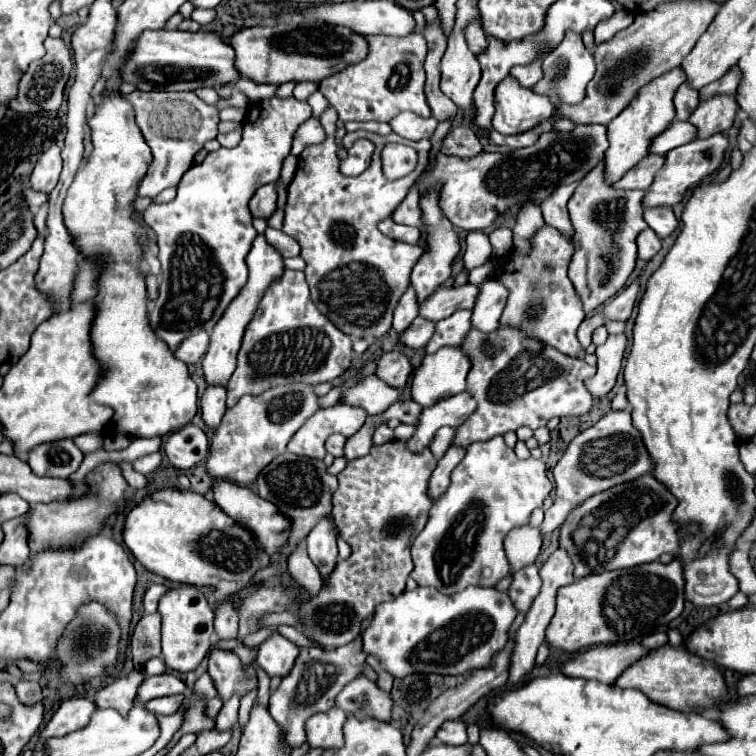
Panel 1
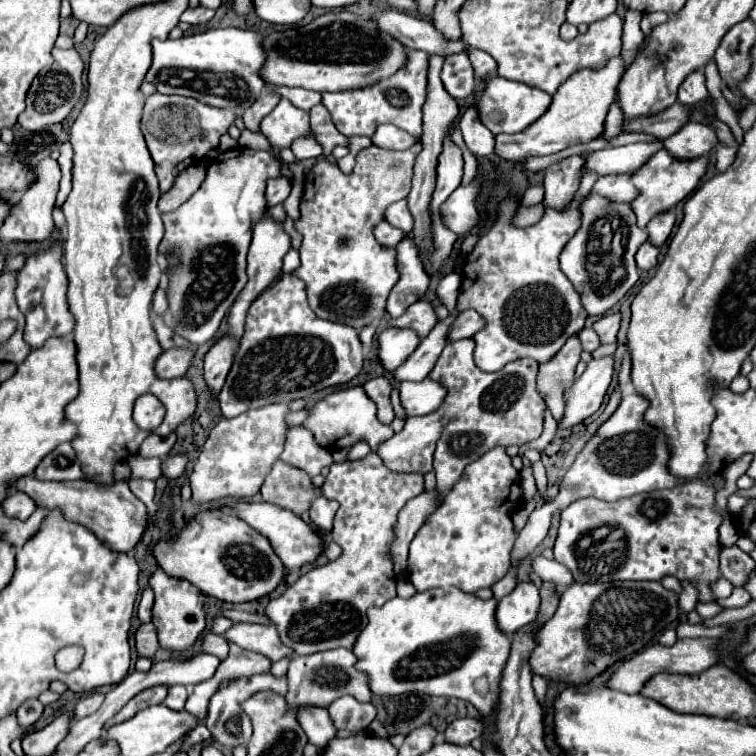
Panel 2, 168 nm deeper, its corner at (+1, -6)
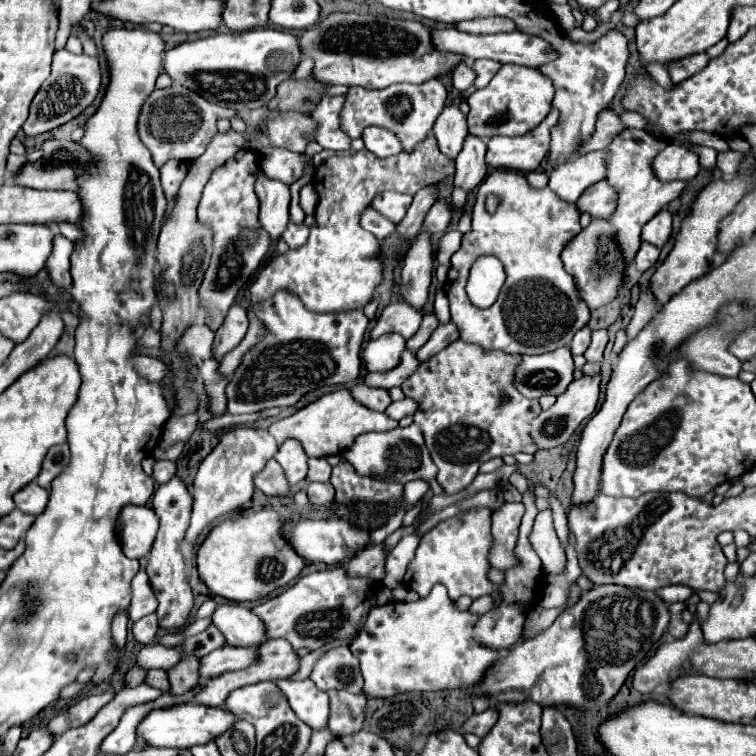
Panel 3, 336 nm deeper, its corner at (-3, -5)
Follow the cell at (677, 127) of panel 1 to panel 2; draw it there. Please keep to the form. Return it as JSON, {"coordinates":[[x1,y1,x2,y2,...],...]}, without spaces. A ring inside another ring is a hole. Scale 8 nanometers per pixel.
{"coordinates":[[658,139,652,143,632,143,624,147,594,151,588,157,584,171,596,171,598,175,630,173,640,169,640,165,644,165,660,149,664,149,664,143]]}

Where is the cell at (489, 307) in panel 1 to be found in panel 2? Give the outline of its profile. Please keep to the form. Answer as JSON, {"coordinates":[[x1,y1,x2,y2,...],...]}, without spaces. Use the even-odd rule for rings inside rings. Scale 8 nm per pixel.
{"coordinates":[[468,309,468,311,462,311,460,317,454,321,448,339,450,339,450,341,456,341,456,339,472,337,472,335,476,335,476,331,480,331,480,329,484,329,484,317,478,315,476,311]]}

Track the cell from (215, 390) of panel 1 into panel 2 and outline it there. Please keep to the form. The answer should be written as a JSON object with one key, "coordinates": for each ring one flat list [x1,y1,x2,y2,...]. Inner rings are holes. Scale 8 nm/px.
{"coordinates":[[220,337,204,357,204,381,212,397,218,397,220,387,224,387,224,379,230,371,236,347,238,343,232,343,232,339]]}

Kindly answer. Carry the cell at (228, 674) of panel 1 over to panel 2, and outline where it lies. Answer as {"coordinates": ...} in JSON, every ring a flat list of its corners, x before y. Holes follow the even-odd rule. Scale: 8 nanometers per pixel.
{"coordinates":[[264,673,264,675,252,675,252,679,232,679,232,683,220,683,220,691,216,691,216,695,212,695,210,699,208,717,206,717,206,725,216,743,230,749,236,745,248,743,252,735,252,725,248,723,248,715,244,715,244,709,240,707,240,703,248,699,248,695,254,695,256,691,276,691,276,695,286,695,288,691,286,677,276,679,270,673]]}

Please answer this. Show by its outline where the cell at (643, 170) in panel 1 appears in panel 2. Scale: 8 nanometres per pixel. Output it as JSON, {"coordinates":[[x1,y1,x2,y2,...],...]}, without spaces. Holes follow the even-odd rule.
{"coordinates":[[624,173,624,175,604,175,600,177,592,191,596,191,598,195,610,199,610,201,626,201,630,203,632,199,636,199,636,187,632,187,632,175]]}

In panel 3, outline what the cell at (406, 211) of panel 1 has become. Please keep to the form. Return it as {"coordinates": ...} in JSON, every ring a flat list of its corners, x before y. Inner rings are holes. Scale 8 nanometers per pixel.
{"coordinates":[[382,192,382,194,378,194,378,196,372,200,370,206,372,206,374,210,378,210,380,214,384,214,384,216,386,216,388,220,392,220,394,224,398,224,398,222,404,218,404,214,406,214,410,202,412,202,412,196,408,196,408,194]]}

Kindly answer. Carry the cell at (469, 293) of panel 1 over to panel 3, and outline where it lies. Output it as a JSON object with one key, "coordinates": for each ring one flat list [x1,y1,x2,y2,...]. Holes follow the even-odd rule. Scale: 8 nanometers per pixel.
{"coordinates":[[394,302,382,310,376,322,378,324,374,324,374,328,370,330,370,338,376,338,388,332,396,332,404,338,410,338,422,322,422,312,408,306,406,302]]}

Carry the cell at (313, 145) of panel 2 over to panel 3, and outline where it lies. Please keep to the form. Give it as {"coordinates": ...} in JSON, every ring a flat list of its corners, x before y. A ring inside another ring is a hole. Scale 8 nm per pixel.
{"coordinates":[[308,168,308,174,306,176,302,176,302,180,298,180,296,184,292,184,290,188,292,188,292,202,290,202,290,220,294,222,294,224,302,224,304,222,304,210,300,208,300,204,298,204,298,192,300,192,300,188,304,186,304,184,308,184,310,182,310,178,312,178,312,168]]}

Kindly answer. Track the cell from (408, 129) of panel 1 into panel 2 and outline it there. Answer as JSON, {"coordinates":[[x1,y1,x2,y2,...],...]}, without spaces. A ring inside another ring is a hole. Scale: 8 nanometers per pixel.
{"coordinates":[[380,125,376,129,376,133,372,135,372,143,378,147,386,147,386,149,408,149,412,147,412,143,416,143,418,139,412,139,412,135,408,135,406,131,400,131,398,127,392,125]]}

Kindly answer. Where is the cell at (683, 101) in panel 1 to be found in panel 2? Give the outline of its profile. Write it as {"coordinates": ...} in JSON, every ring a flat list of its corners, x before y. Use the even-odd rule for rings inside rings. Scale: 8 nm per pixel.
{"coordinates":[[694,71,694,75,688,75,688,79,684,79,684,83,680,85,678,91,678,101,680,103,696,103,708,97,706,91,706,81,704,81,704,73,702,71]]}

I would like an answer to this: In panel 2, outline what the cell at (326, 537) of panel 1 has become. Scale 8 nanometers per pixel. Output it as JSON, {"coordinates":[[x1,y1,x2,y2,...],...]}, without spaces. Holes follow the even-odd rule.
{"coordinates":[[318,497,312,501,312,509,310,509,310,519,312,523,318,527,320,533,328,535,332,531,332,519,338,511,338,503,330,501,326,497]]}

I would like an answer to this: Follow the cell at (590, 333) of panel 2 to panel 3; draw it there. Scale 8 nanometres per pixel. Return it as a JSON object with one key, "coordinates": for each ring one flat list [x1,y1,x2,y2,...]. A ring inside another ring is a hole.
{"coordinates":[[584,326,582,330,576,332,576,336,574,336,572,342,570,342,570,350,572,350,574,356,586,352,586,348,590,346,590,334,592,334,592,330,590,330,588,326]]}

